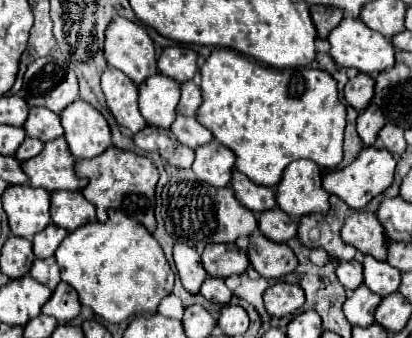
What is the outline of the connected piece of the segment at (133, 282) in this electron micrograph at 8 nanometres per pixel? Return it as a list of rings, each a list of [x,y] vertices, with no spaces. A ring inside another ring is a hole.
[[[109,210],[107,222],[89,222],[69,232],[65,242],[61,242],[61,246],[57,248],[55,258],[61,266],[61,280],[77,290],[81,304],[89,306],[97,316],[109,322],[121,322],[133,314],[153,314],[161,298],[165,298],[173,290],[175,274],[157,240],[149,230],[145,230],[145,226],[133,222],[119,210]]]

